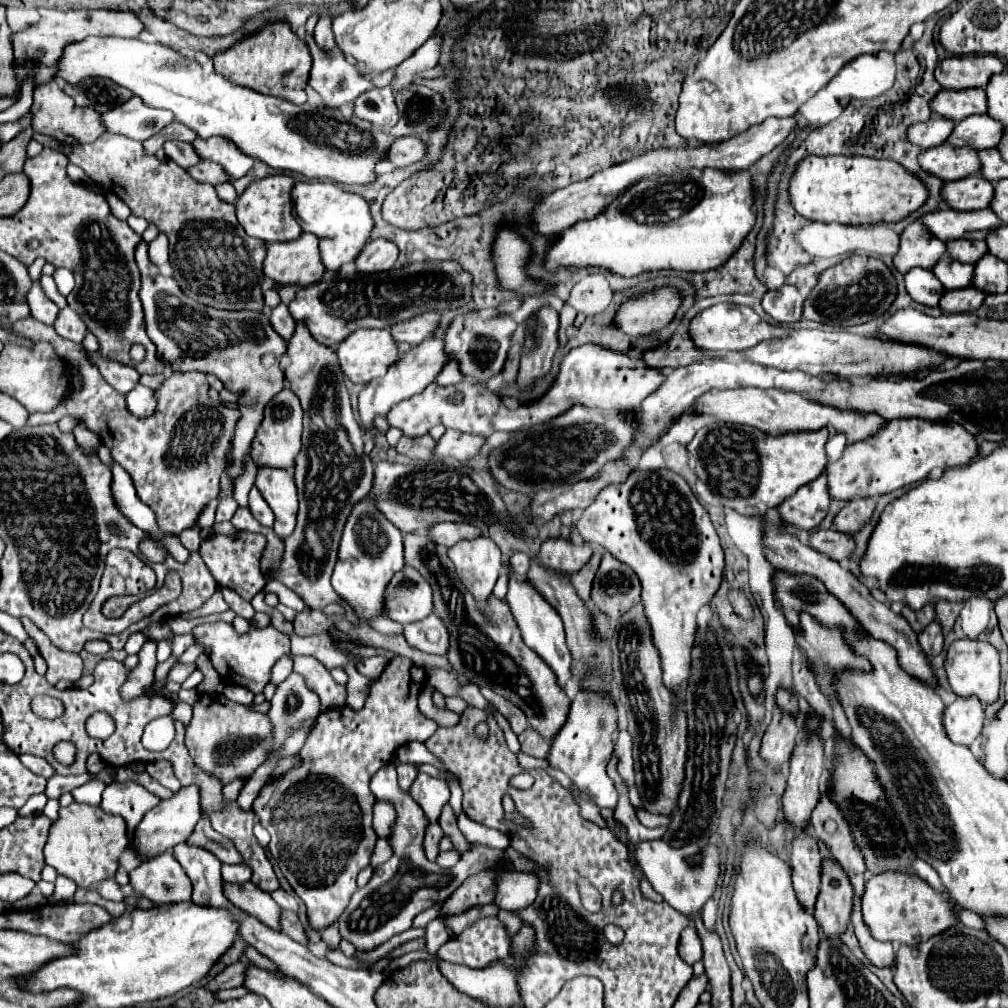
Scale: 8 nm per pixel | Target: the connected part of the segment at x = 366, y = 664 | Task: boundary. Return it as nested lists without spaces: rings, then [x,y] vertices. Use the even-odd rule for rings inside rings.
[[[372,656],[370,660],[360,660],[360,662],[356,664],[356,670],[358,670],[362,676],[374,680],[376,676],[380,676],[380,672],[386,668],[386,664],[388,664],[388,658],[386,658],[386,656]]]

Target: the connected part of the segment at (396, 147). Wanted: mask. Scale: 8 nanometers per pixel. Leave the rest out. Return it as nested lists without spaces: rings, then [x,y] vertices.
[[[418,136],[396,138],[388,148],[384,160],[392,162],[394,166],[410,166],[424,156],[424,150],[426,150],[426,144]]]

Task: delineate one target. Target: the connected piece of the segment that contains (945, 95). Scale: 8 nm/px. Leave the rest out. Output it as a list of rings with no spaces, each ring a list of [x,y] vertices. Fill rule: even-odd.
[[[982,88],[972,90],[940,90],[938,96],[930,100],[930,110],[948,118],[952,122],[960,122],[972,114],[986,114],[986,92]],[[968,114],[968,116],[964,116]]]

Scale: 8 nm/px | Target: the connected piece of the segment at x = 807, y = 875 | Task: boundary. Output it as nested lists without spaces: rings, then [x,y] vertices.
[[[806,832],[794,838],[792,868],[796,898],[804,906],[804,910],[810,910],[814,908],[820,890],[820,846]]]

